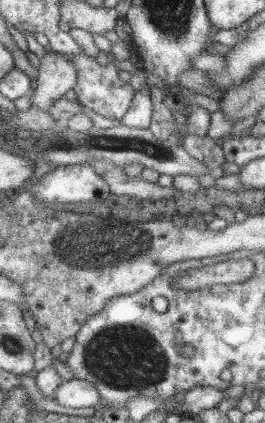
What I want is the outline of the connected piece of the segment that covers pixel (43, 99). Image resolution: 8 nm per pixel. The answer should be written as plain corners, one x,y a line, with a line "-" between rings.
63,53
45,54
40,60
35,84
30,91
30,106
43,112
75,84
73,65

